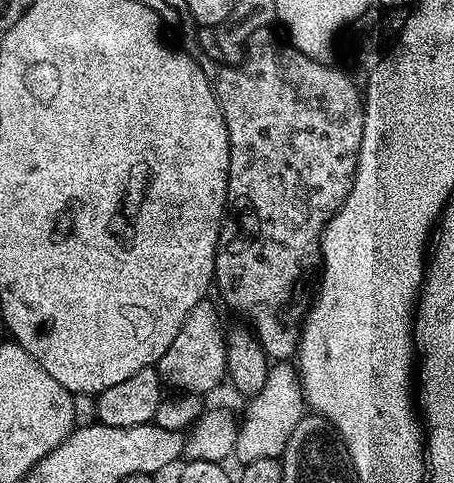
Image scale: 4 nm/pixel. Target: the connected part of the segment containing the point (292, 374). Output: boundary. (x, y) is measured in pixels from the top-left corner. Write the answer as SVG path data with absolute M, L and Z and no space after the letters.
M288 361L273 362L268 368L266 383L245 403L248 404L244 407L244 420L239 420L236 432L235 458L240 458L241 464L258 461L262 457L280 459L286 449L286 441L290 441L290 433L294 433L294 425L298 425L306 414L304 389L300 385L297 368Z

